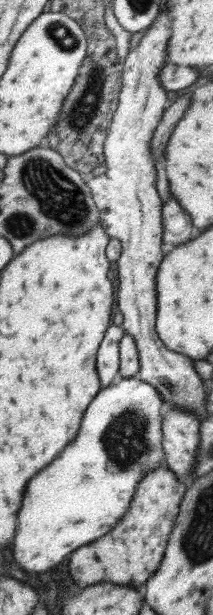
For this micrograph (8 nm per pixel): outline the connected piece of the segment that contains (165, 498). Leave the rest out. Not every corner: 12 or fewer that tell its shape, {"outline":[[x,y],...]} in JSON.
{"outline":[[169,466],[127,515],[69,555],[79,588],[137,589],[160,566],[185,495]]}

